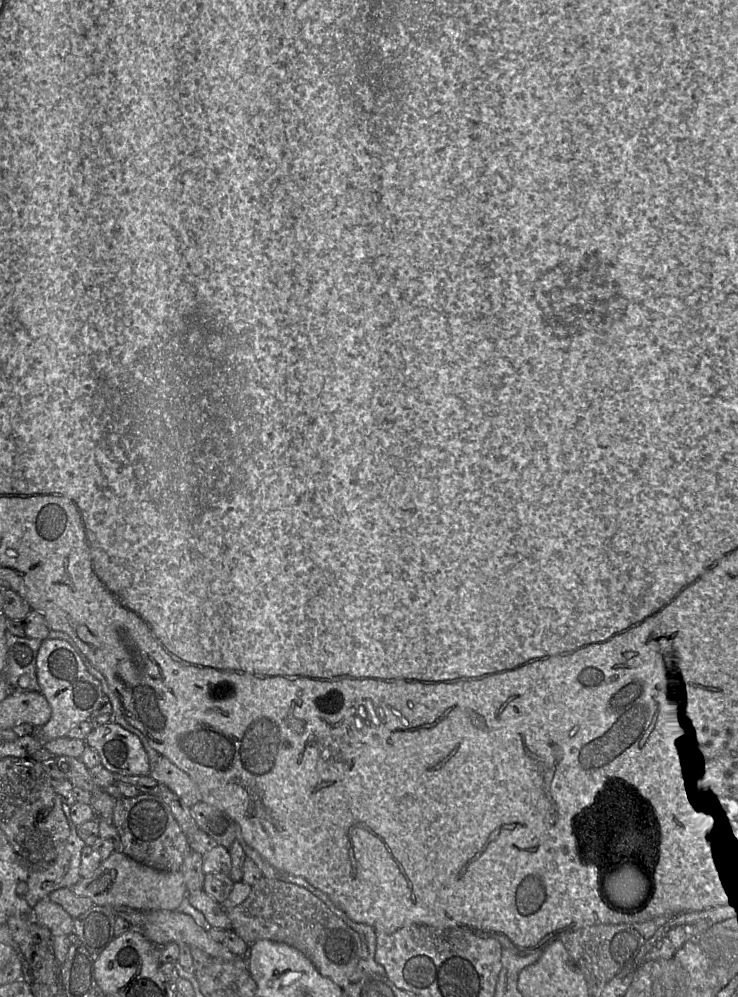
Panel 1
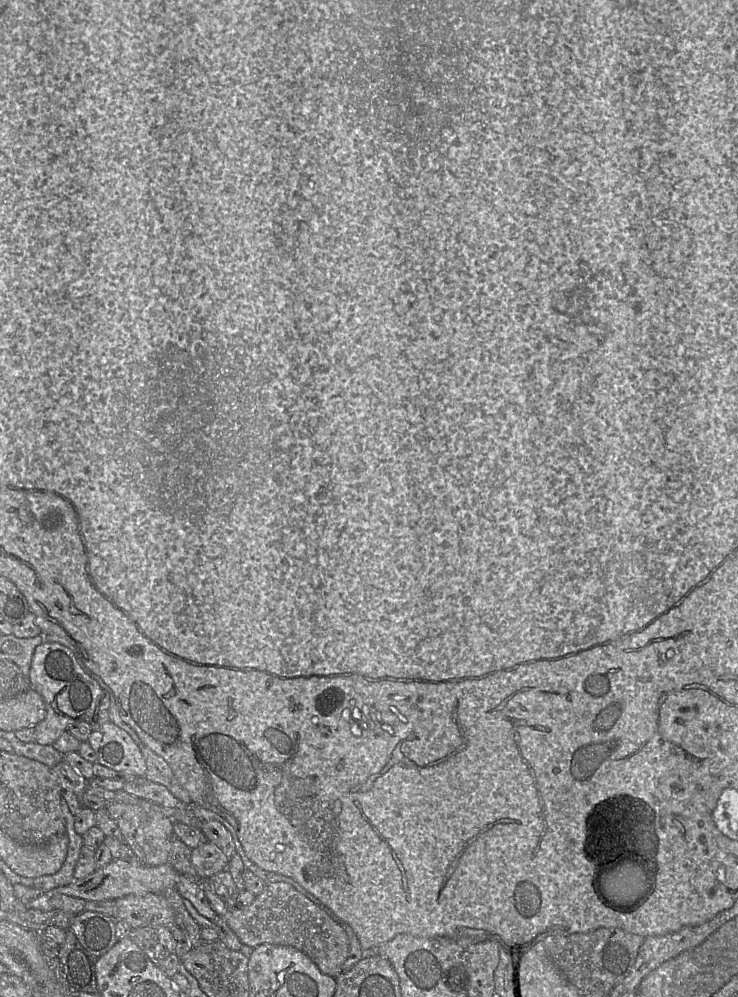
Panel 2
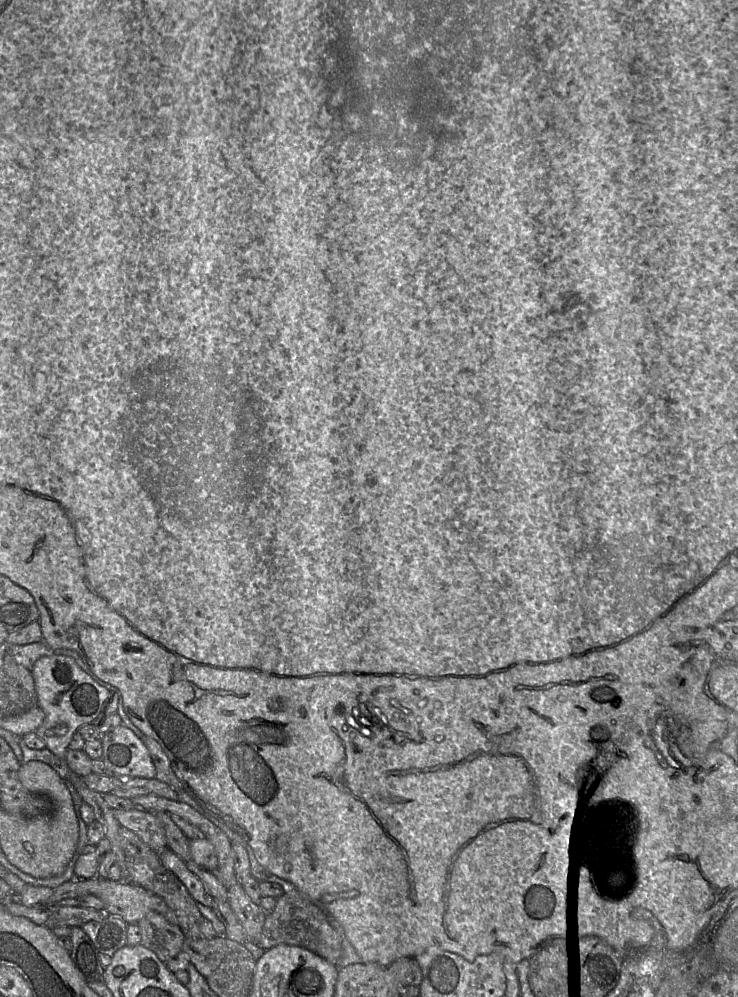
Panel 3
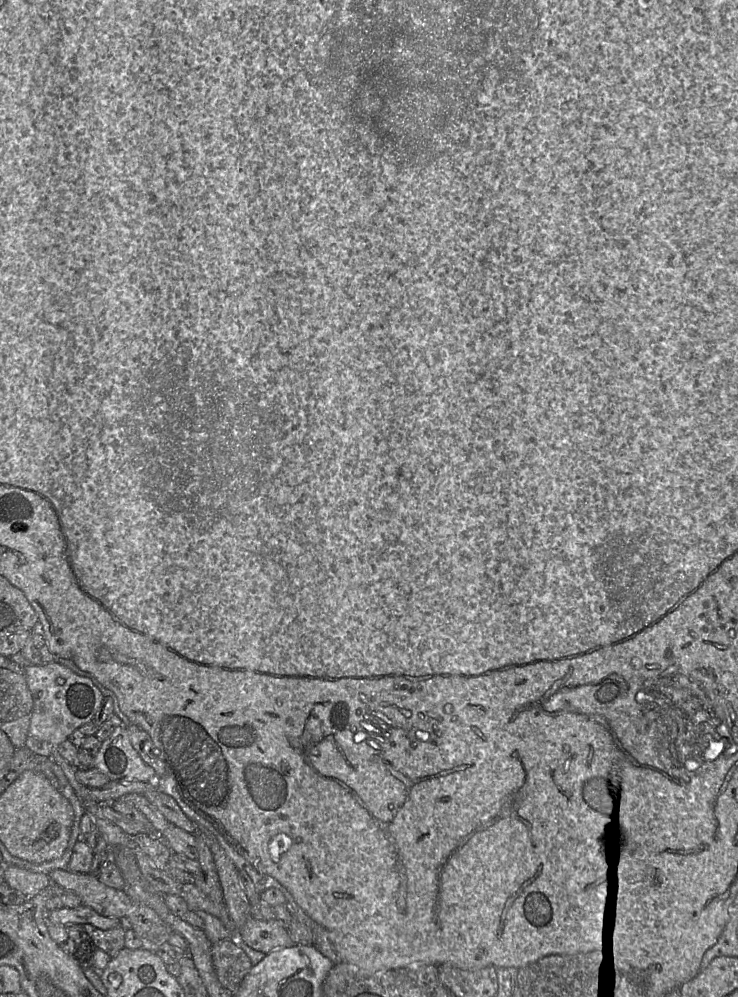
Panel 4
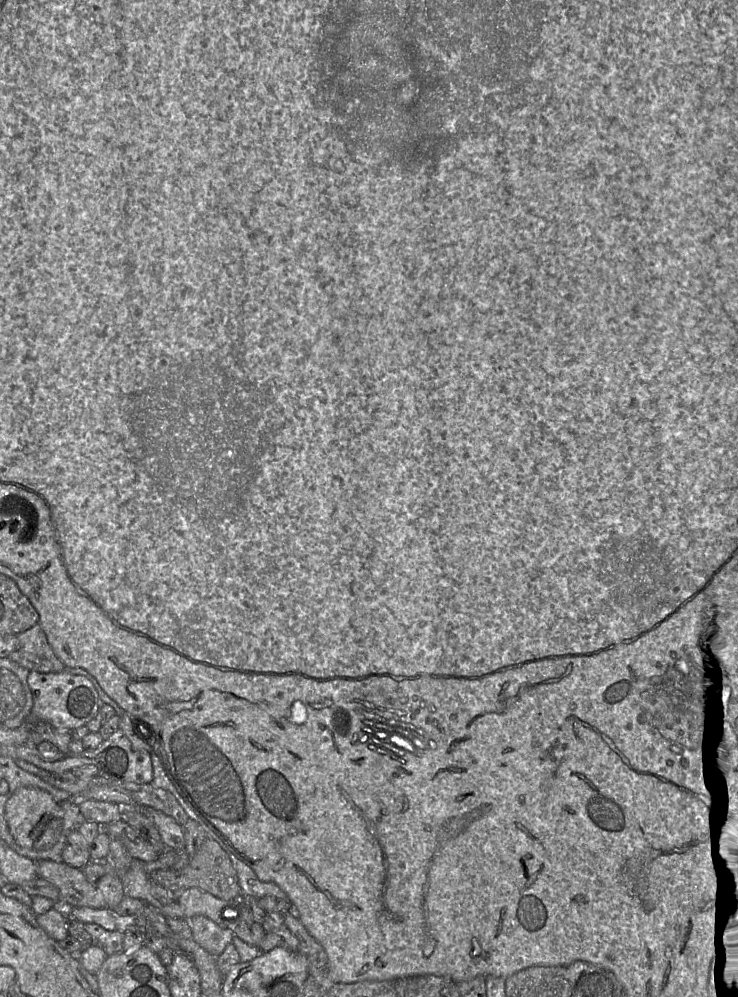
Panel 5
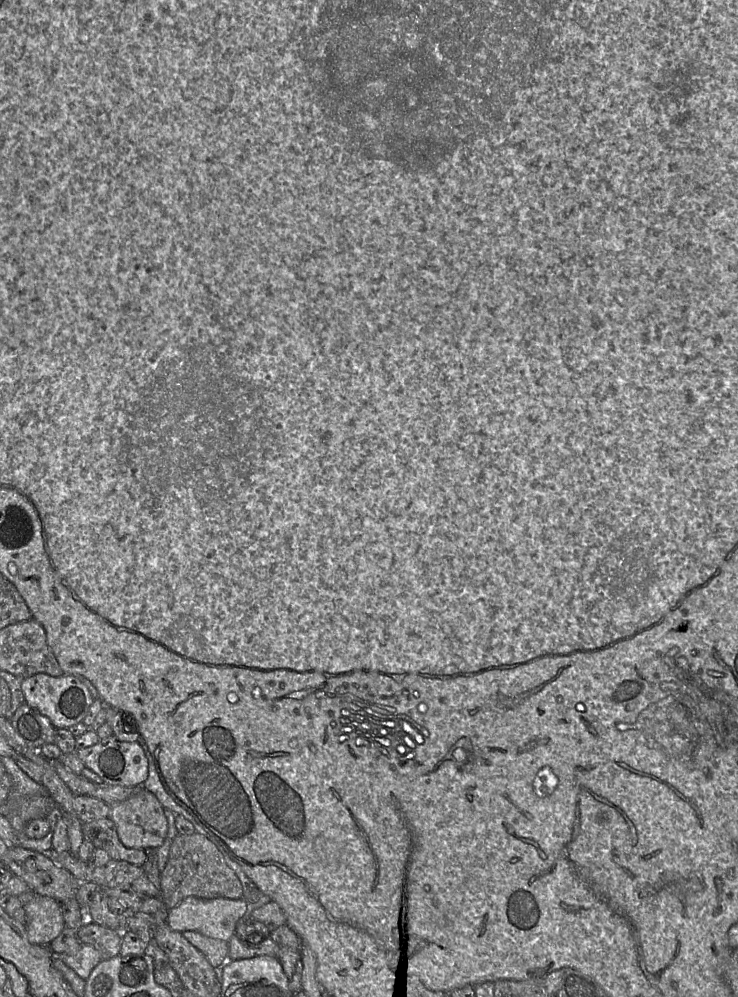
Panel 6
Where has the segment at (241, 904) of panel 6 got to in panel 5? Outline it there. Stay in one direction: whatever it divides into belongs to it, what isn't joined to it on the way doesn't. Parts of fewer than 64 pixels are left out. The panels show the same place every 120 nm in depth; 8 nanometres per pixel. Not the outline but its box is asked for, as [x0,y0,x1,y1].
[178,888,239,928]

